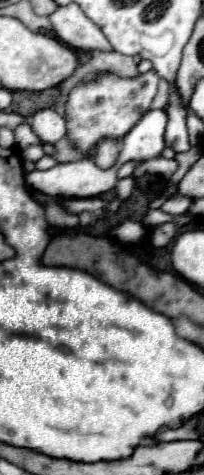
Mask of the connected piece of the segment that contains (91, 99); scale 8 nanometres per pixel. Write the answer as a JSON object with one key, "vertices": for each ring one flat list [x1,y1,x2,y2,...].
{"vertices":[[154,69,134,79,120,79,116,75,102,73,94,81,72,89,66,101,66,123,68,123,70,141,82,151,88,151,100,139,126,135,128,129,132,129,132,125,136,125,136,121,140,121,140,117,150,109,158,81,160,77]]}

